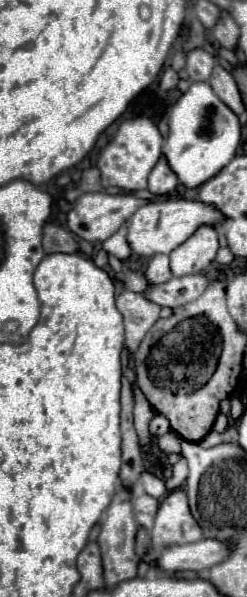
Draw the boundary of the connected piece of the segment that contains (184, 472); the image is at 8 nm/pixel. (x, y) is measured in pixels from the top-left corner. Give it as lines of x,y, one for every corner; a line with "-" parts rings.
183,456
177,463
171,466
172,476
166,480
166,487
168,491
180,488
188,476
187,461

